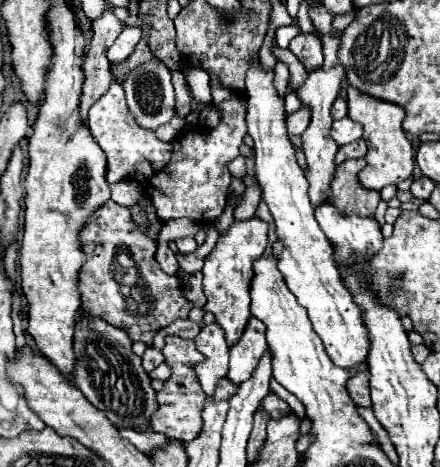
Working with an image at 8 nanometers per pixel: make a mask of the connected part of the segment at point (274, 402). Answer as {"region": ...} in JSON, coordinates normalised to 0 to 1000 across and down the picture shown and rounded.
{"region":[[[611,842],[598,859],[593,859],[593,876],[602,880],[602,884],[611,884],[616,893],[639,893],[639,889],[648,889],[648,884],[657,884],[657,867],[643,859],[643,854],[634,854],[625,842]]]}

